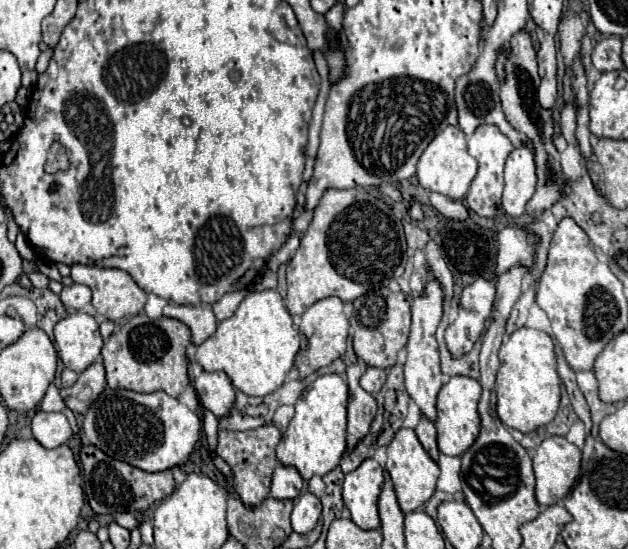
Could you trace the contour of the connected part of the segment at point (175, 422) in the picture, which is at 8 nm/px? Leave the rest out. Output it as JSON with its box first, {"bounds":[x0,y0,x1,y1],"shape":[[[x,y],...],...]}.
{"bounds":[82,388,200,472],"shape":[[[106,388],[86,410],[82,432],[90,444],[110,458],[122,460],[146,472],[162,472],[186,464],[200,438],[200,418],[188,406],[166,392],[140,394],[132,390]]]}

